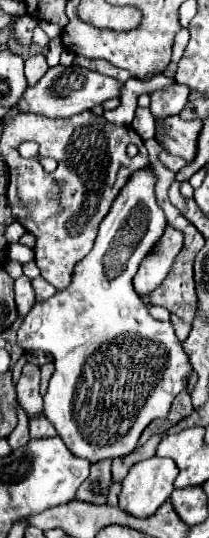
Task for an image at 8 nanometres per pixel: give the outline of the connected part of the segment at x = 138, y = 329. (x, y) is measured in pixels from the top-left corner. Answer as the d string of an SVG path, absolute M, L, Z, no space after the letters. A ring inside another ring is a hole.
M151 163L137 169L127 179L125 187L115 197L111 211L101 221L91 253L75 265L69 287L35 303L17 331L17 345L23 351L29 353L29 349L39 349L53 355L55 373L51 375L49 389L43 397L45 417L55 425L57 435L65 441L69 451L77 457L87 457L91 463L131 453L137 447L143 429L153 419L165 417L171 401L189 387L193 371L189 355L177 339L171 321L151 317L147 305L137 297L131 283L141 259L161 239L167 225L167 219L155 201L155 183L157 175L153 173Z

